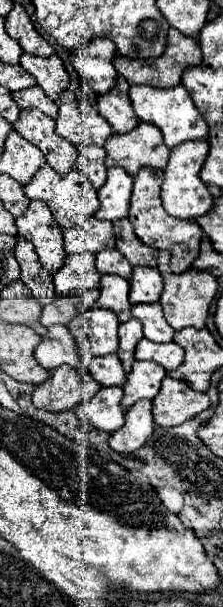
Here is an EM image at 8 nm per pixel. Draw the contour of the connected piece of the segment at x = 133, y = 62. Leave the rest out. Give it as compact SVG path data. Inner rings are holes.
M171 27L169 39L167 39L167 49L161 57L157 57L157 59L129 59L129 57L117 55L113 59L113 65L119 71L119 75L123 75L129 81L129 85L149 85L149 87L157 87L157 89L167 89L167 87L179 85L185 69L197 67L197 63L201 63L201 61L203 61L203 55L201 55L199 43Z

